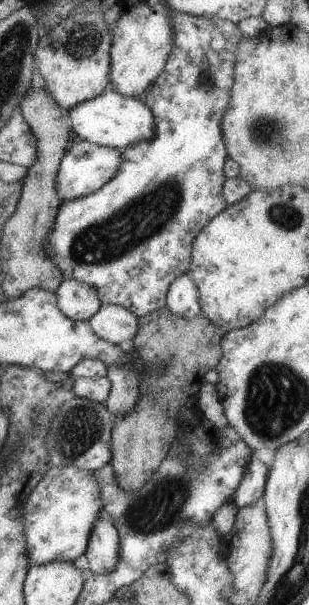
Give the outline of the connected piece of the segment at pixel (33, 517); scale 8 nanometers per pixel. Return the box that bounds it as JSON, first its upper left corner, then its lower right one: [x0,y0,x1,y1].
[23,466,104,565]

